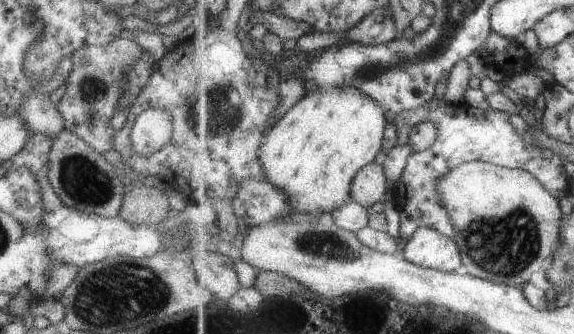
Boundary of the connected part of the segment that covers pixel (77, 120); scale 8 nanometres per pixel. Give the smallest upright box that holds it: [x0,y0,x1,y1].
[57,39,146,153]

